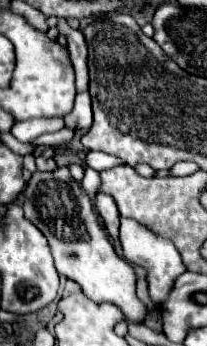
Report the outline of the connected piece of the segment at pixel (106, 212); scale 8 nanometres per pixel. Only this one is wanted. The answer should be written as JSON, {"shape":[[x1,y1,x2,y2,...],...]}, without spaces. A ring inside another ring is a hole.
{"shape":[[95,196,95,208,99,216,105,222,105,228,109,230,109,236,117,240,119,236,119,212,111,196]]}

